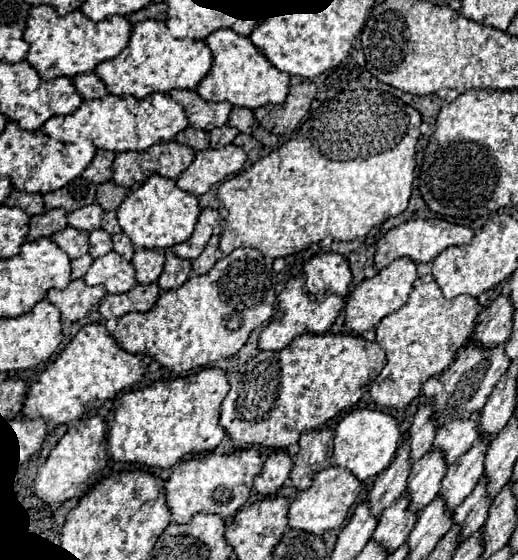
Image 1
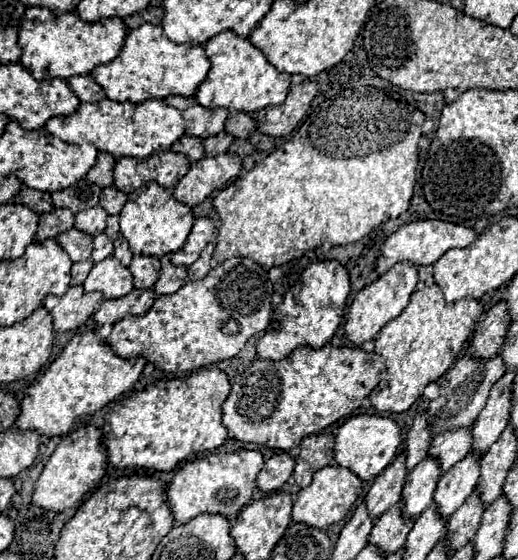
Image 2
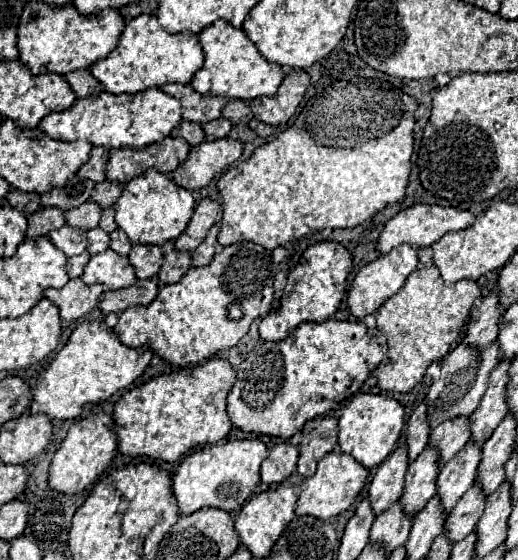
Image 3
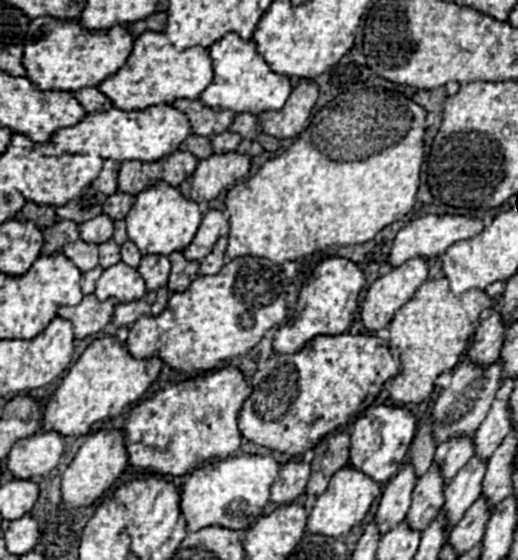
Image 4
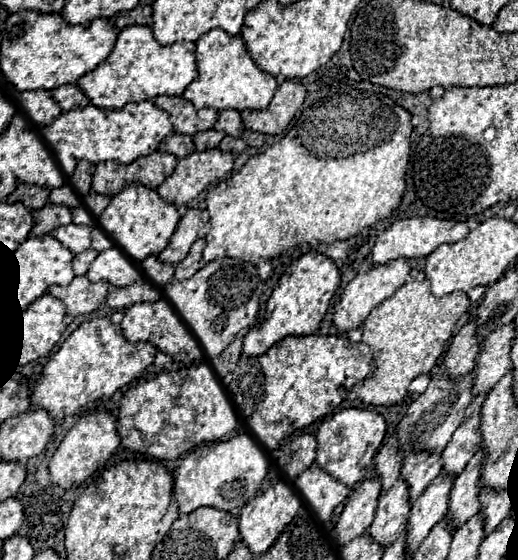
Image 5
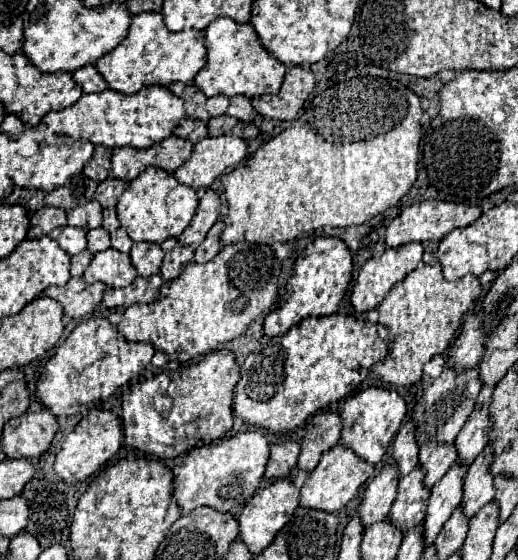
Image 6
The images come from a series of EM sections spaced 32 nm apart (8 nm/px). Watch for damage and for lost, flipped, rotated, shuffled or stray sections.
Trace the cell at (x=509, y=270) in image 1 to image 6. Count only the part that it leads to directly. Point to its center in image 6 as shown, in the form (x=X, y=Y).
(x=490, y=245)

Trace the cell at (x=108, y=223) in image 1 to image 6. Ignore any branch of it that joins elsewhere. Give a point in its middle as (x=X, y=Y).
(x=111, y=222)

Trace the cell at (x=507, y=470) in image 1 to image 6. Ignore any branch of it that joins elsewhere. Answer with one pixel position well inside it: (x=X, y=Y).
(x=479, y=487)

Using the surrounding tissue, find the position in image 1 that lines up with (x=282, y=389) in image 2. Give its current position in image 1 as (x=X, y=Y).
(x=283, y=380)

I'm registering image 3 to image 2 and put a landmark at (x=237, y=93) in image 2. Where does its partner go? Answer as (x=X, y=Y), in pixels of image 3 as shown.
(x=231, y=82)

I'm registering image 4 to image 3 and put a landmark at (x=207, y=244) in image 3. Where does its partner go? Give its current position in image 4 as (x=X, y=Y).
(x=214, y=255)

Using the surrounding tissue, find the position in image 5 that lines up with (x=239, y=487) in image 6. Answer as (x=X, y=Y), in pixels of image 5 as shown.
(x=242, y=486)

